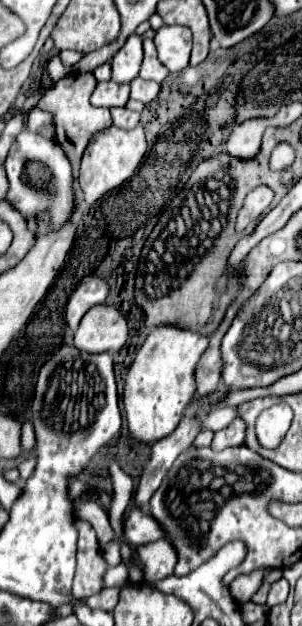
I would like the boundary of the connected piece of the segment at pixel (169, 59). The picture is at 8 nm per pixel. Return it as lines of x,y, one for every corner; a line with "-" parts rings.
161,26
155,32
155,48
163,66
169,72
181,72
189,64
191,30
183,26

